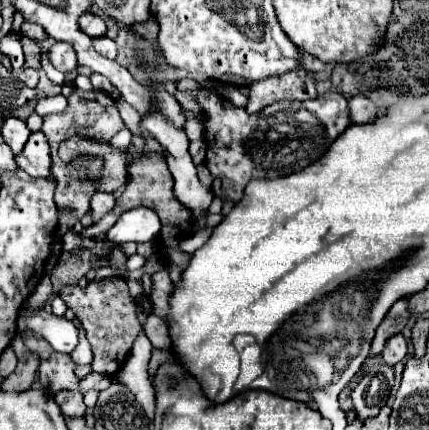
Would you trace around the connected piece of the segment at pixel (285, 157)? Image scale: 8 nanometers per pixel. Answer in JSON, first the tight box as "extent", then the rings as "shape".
{"extent":[200,93,352,201],"shape":[[[324,93],[312,101],[280,101],[272,103],[260,113],[260,123],[256,115],[248,115],[246,109],[234,107],[228,99],[220,95],[208,95],[200,97],[200,105],[206,113],[206,141],[208,141],[208,153],[206,153],[206,167],[210,169],[214,181],[212,181],[212,193],[220,197],[222,201],[240,201],[244,195],[244,187],[252,179],[274,179],[284,177],[290,173],[296,173],[310,163],[318,161],[332,141],[352,123],[348,113],[348,101],[340,93]]]}

